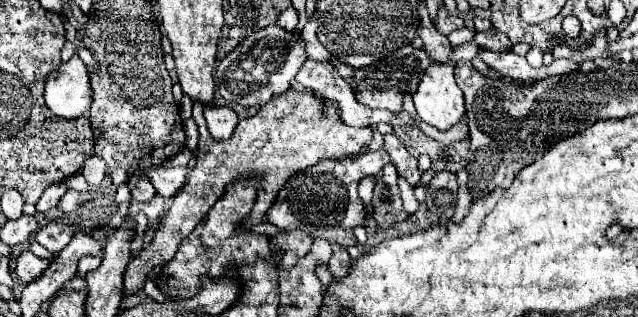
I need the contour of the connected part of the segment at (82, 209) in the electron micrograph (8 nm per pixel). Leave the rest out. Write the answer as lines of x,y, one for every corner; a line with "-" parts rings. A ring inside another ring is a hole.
121,185
115,191
77,193
69,189
57,207
77,233
85,231
91,235
119,229
119,225
125,221
129,203
129,187

